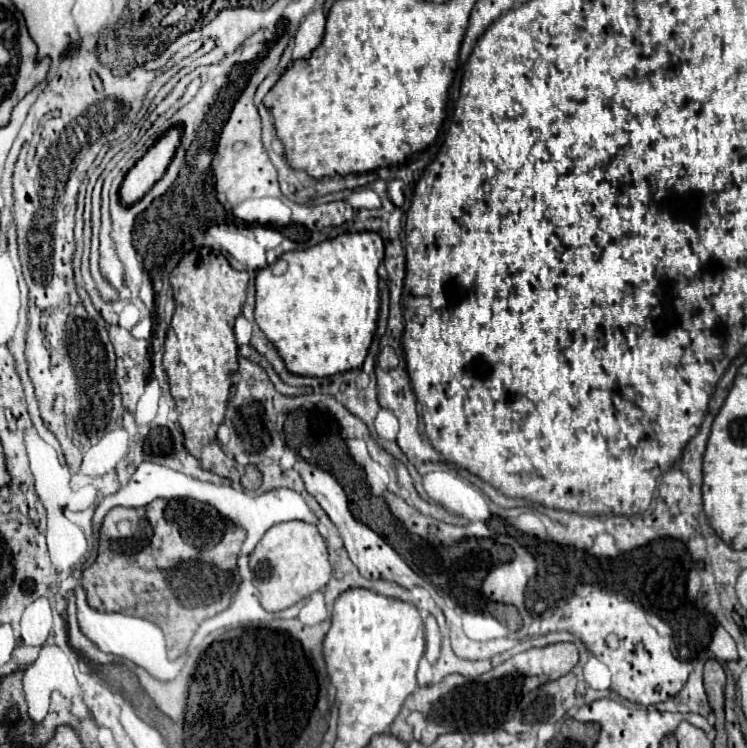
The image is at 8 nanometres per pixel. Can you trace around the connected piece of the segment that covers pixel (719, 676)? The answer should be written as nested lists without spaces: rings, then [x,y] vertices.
[[[708,660],[704,666],[704,688],[710,698],[710,706],[716,714],[716,730],[724,728],[724,686],[726,674],[718,660]]]

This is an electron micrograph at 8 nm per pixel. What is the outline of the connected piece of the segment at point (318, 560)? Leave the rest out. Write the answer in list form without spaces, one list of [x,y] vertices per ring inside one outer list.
[[[300,520],[272,526],[250,554],[250,568],[254,572],[256,588],[260,590],[260,604],[268,612],[280,612],[294,606],[302,598],[324,588],[332,576],[324,538],[314,524]]]

